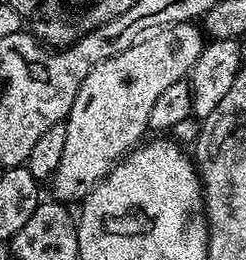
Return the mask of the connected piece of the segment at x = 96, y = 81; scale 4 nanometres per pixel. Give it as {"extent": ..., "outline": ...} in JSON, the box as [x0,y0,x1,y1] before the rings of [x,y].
{"extent":[49,23,205,206],"outline":[[[198,23],[171,24],[157,34],[129,46],[129,50],[101,62],[101,66],[88,74],[85,82],[81,82],[81,90],[77,90],[71,113],[67,115],[65,151],[62,152],[61,162],[49,181],[51,192],[55,195],[52,197],[56,201],[68,206],[74,205],[74,200],[75,203],[82,202],[103,182],[111,169],[148,135],[149,110],[153,110],[157,97],[167,87],[173,86],[173,82],[184,79],[190,73],[204,47],[205,33]]]}

